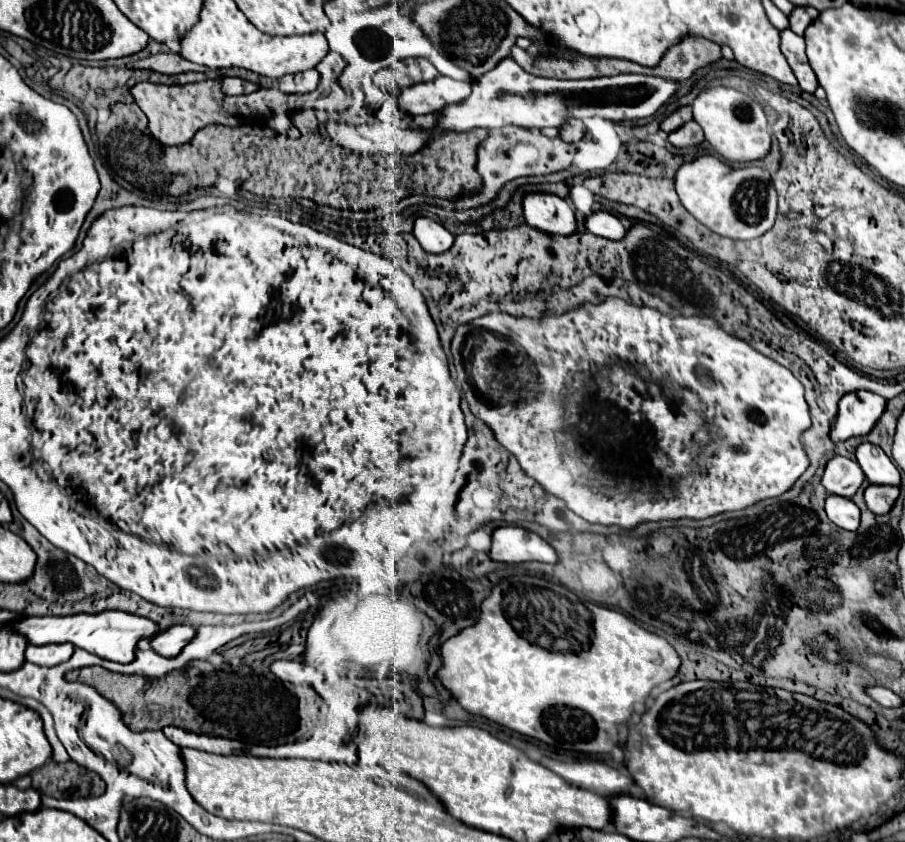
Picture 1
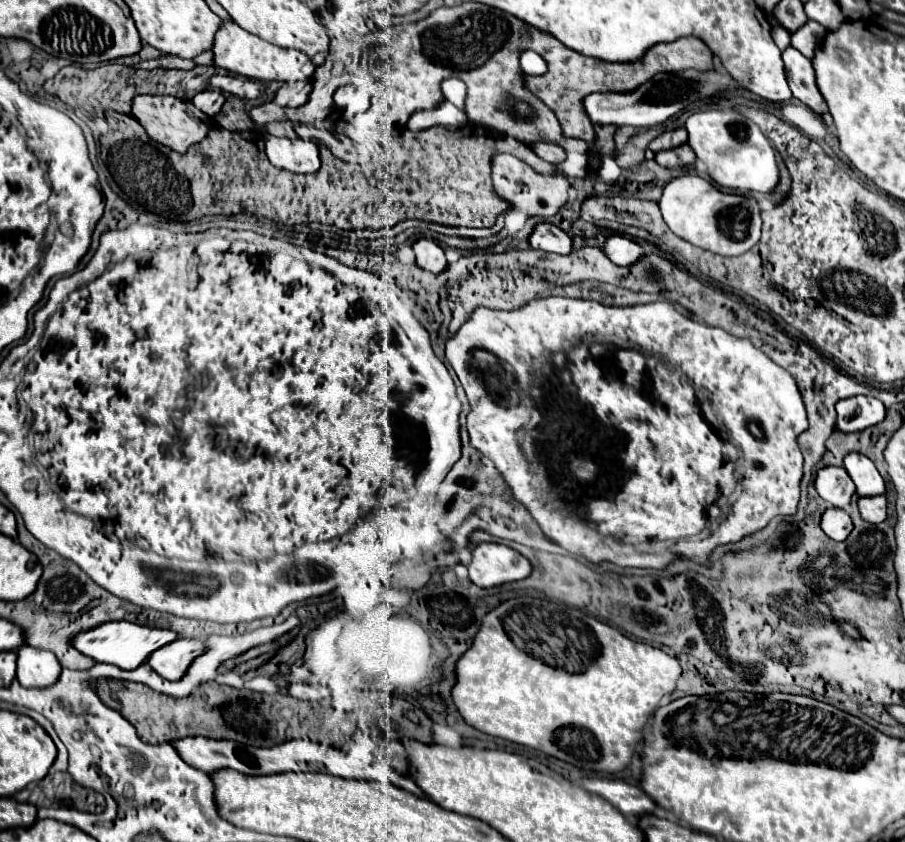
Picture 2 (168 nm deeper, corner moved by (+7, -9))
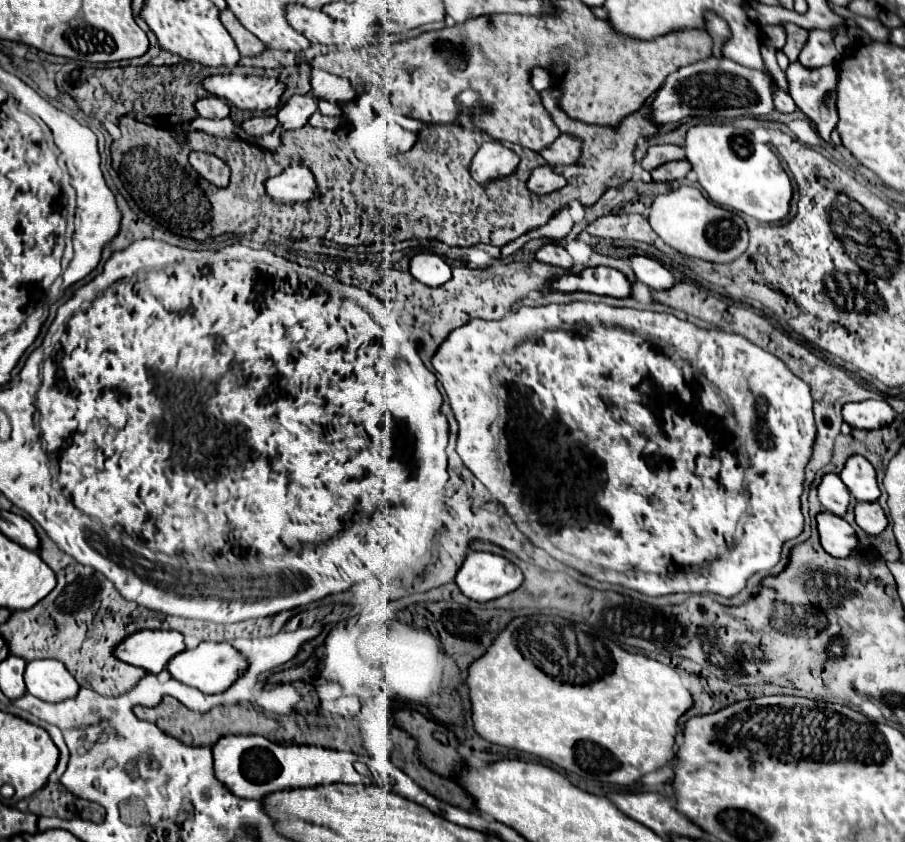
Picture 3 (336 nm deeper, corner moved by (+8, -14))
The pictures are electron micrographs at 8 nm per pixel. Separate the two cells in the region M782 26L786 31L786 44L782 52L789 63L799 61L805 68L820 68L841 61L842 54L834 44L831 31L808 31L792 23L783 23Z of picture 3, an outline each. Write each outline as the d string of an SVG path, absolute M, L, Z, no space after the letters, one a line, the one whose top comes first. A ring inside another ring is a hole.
M783 23L786 31L786 44L782 52L787 56L789 63L798 62L799 53L805 47L809 31L792 23Z
M821 29L809 31L808 40L798 57L799 63L805 68L836 65L841 59L842 54L834 44L832 32Z

